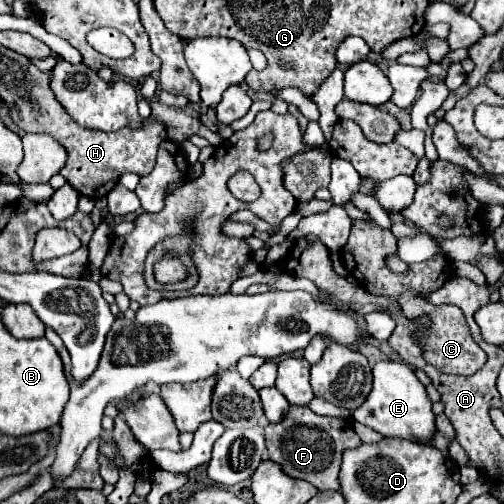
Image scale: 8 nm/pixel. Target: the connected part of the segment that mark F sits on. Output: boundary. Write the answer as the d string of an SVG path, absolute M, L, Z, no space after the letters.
M290 406L284 420L270 424L266 428L266 448L270 460L280 464L280 468L292 476L314 484L318 490L340 490L338 472L342 454L346 448L360 446L360 438L352 428L352 422L344 418L318 416L306 406Z

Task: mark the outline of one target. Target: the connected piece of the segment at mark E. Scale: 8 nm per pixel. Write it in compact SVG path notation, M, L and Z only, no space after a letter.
M384 360L372 368L372 374L374 374L372 392L368 394L366 402L352 412L354 420L364 426L374 428L376 432L384 436L394 436L394 438L404 438L404 440L418 438L418 440L430 442L436 430L432 402L428 400L426 388L420 384L414 370L404 362Z

